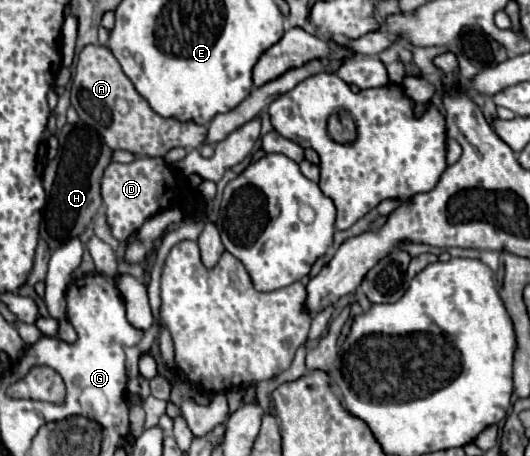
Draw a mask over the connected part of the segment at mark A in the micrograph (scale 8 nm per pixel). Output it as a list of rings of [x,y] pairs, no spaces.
[[[86,46],[80,52],[70,88],[70,104],[76,108],[80,120],[90,124],[112,150],[126,150],[134,156],[166,156],[176,146],[192,150],[206,142],[206,126],[160,118],[134,90],[106,46]]]

